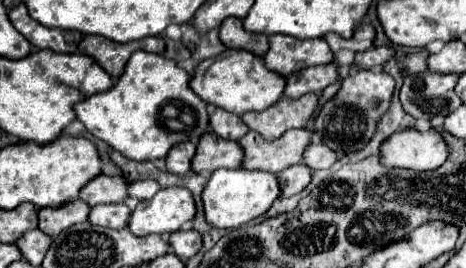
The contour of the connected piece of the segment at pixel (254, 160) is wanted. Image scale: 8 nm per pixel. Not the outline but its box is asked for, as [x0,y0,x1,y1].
[238,129,312,173]

